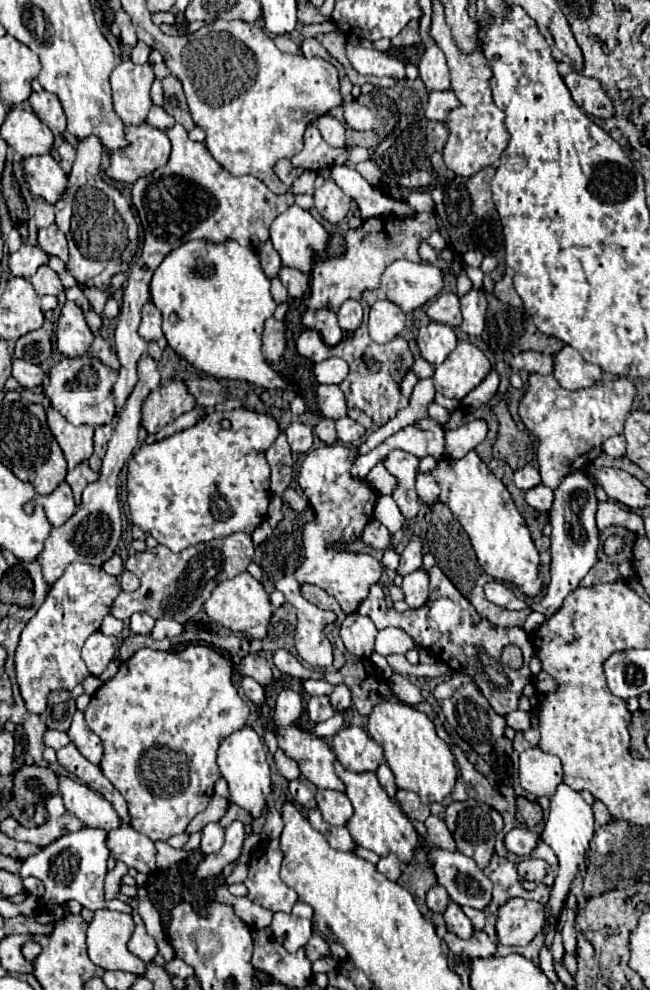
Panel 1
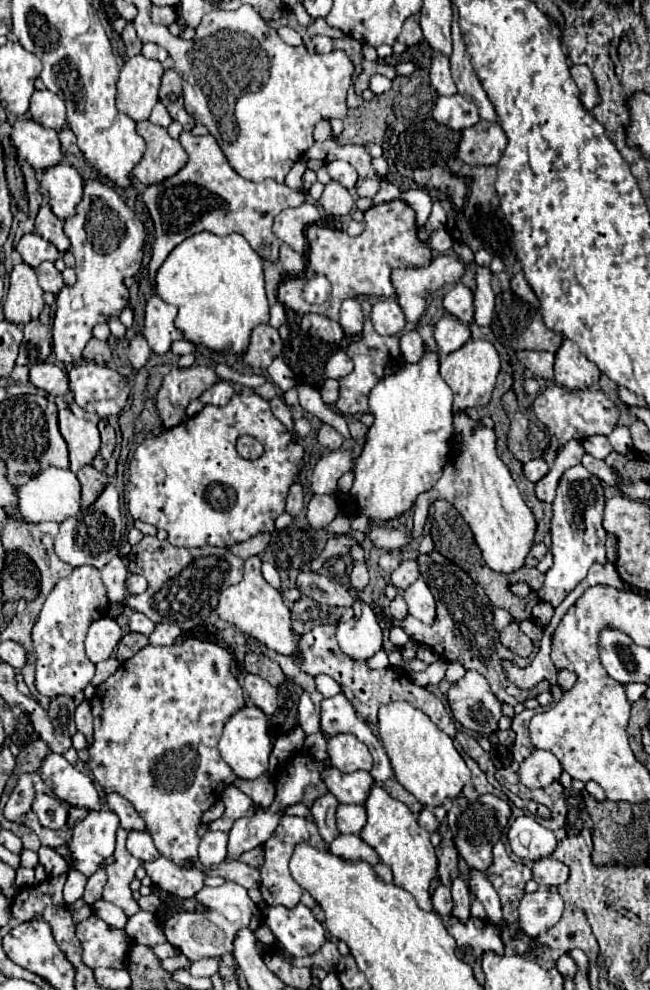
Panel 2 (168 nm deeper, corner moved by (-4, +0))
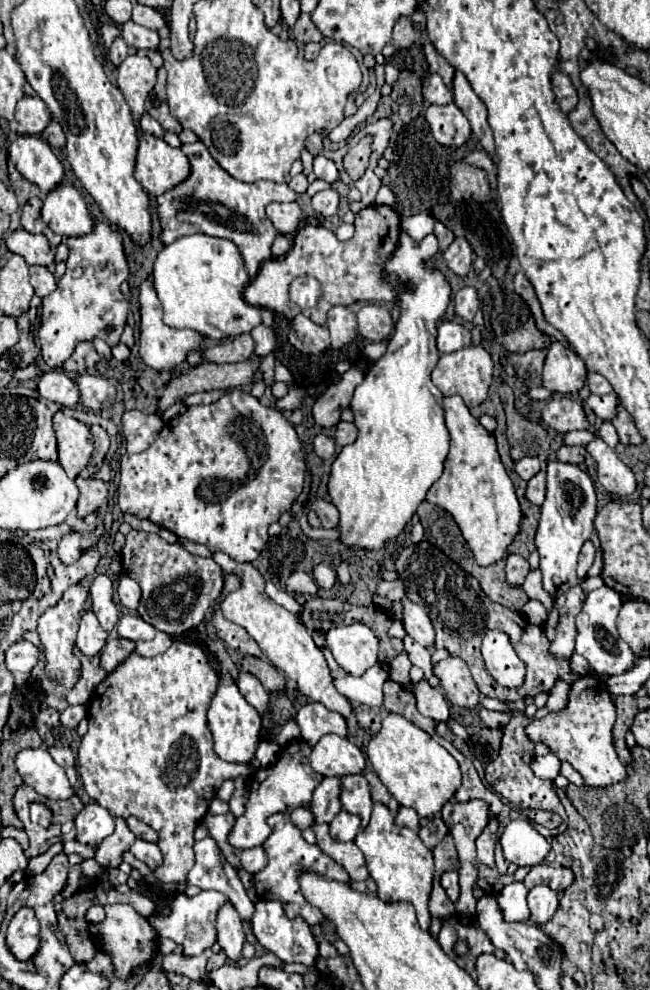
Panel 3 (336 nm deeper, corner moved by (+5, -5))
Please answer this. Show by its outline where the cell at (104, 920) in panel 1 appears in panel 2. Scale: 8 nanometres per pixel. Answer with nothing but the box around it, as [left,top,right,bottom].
[94,899,126,929]

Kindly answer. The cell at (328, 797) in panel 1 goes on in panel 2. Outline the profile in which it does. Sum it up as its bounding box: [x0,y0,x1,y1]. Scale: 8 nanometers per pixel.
[336,805,366,833]

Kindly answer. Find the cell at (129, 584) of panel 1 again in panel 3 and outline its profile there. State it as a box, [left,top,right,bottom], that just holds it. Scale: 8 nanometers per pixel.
[117,574,141,610]

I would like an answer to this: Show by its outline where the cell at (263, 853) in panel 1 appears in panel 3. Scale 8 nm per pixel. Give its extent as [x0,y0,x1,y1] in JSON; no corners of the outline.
[255,814,349,918]

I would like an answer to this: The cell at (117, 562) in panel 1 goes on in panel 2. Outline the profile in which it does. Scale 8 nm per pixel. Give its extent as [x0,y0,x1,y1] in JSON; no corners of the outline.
[100,557,128,609]

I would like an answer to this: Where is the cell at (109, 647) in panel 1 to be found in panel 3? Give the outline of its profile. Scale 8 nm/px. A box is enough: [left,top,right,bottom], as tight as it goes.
[77,610,107,658]

